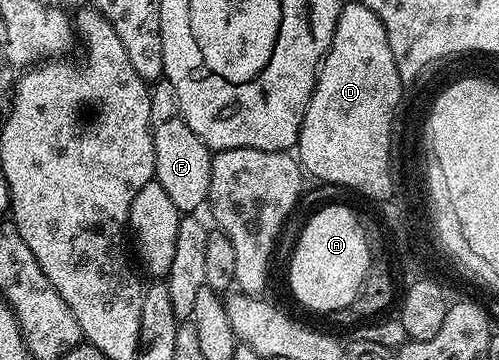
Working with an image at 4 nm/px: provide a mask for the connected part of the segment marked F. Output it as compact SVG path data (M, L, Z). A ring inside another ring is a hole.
M159 79L151 85L150 88L152 94L152 101L150 102L150 126L152 127L152 141L154 142L154 166L156 167L155 180L157 180L162 186L162 190L166 190L167 196L170 198L170 202L174 202L174 206L178 206L178 210L182 214L196 214L199 213L199 208L202 209L208 203L208 195L210 194L210 166L212 165L213 153L204 145L202 138L198 138L198 134L194 134L194 130L190 130L190 126L186 122L186 118L180 112L180 103L178 98L174 94L174 86L170 86L170 82L166 79Z

